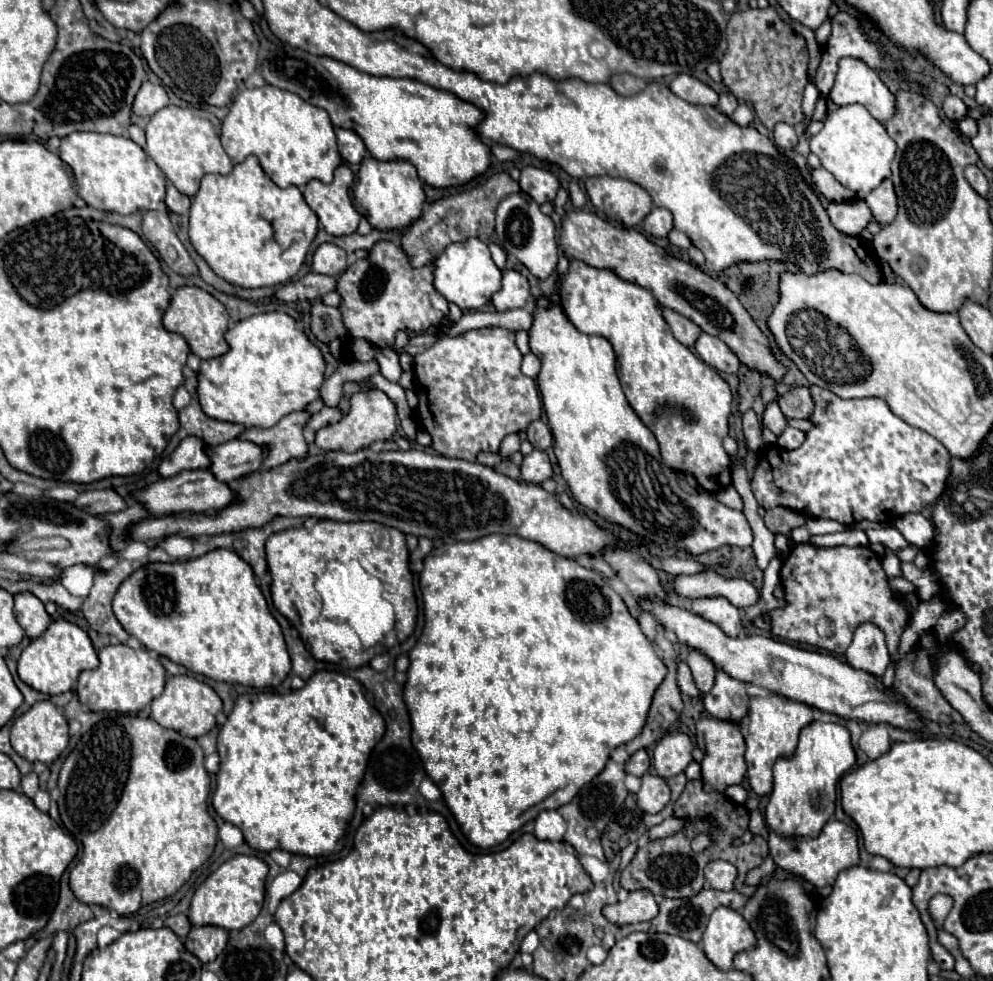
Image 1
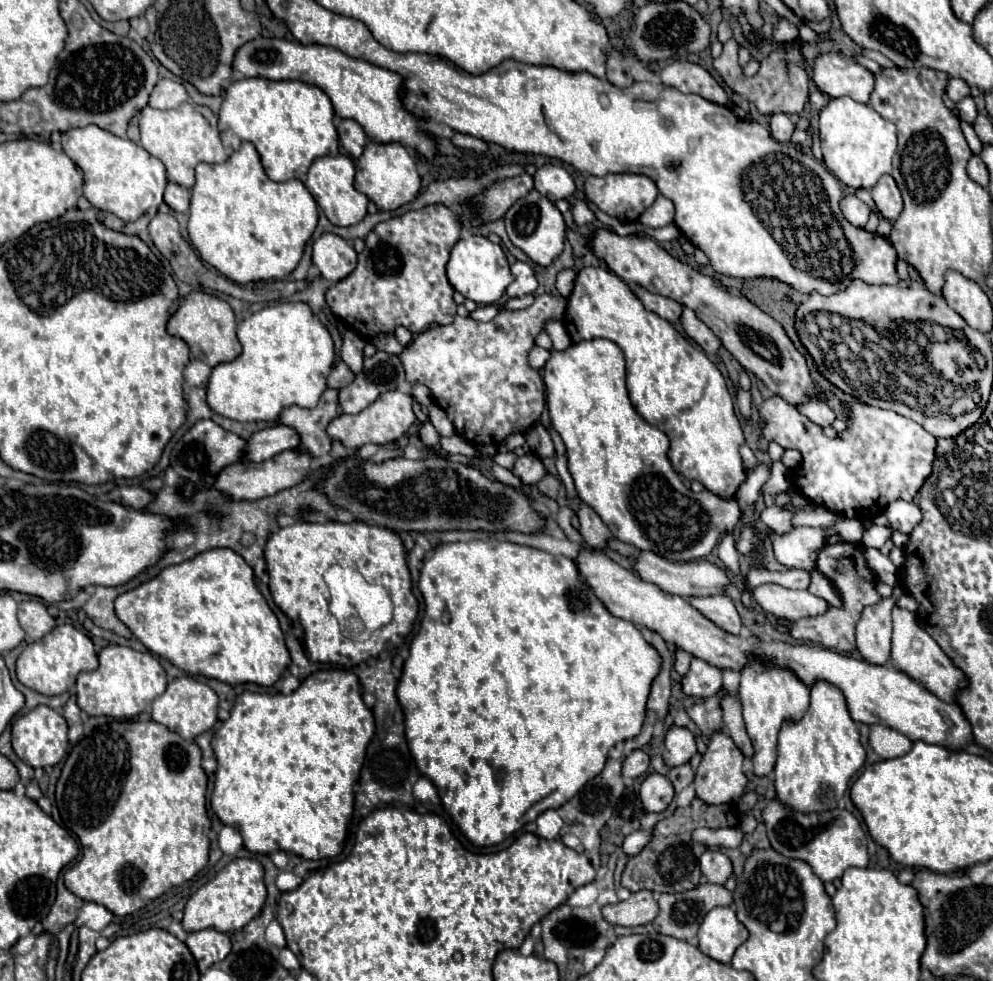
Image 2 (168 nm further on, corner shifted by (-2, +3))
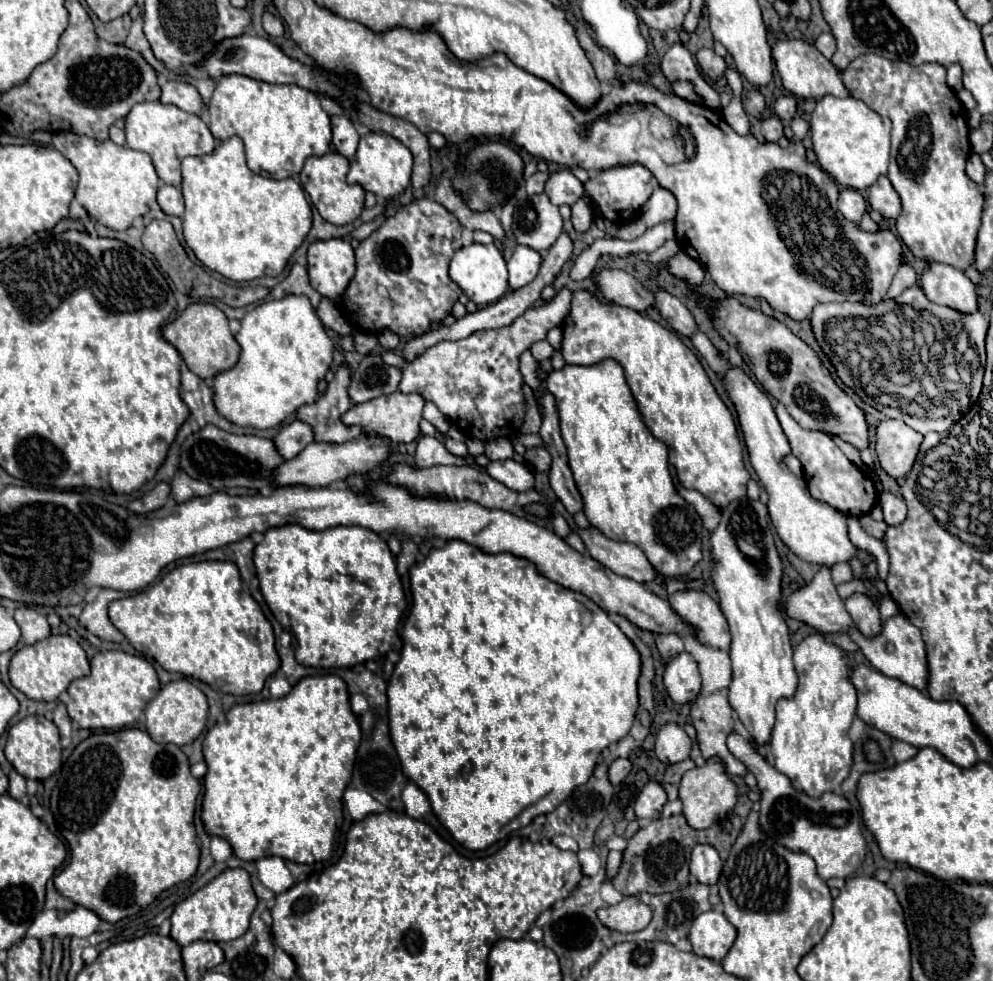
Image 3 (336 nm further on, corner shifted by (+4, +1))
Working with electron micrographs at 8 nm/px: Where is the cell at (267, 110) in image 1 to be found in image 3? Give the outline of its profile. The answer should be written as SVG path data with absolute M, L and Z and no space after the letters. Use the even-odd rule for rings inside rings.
M230 74L224 76L214 90L214 96L208 104L208 126L216 140L228 140L230 136L240 136L246 146L248 168L264 178L282 180L282 178L296 178L302 170L302 164L308 156L324 156L330 152L330 118L320 106L320 98L296 84L268 84L260 80L252 80L248 76Z

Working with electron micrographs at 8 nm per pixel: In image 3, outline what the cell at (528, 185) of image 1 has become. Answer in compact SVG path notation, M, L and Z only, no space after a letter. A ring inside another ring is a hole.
M564 168L564 170L550 174L544 194L556 206L562 206L562 204L572 206L584 194L584 188L582 188L582 182L568 168Z

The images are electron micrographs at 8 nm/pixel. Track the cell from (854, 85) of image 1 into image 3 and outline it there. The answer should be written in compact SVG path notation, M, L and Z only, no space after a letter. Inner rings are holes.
M802 40L776 42L774 48L772 48L772 56L776 60L776 68L778 68L778 74L782 78L784 88L790 90L794 96L798 96L798 98L814 98L814 100L820 100L826 94L840 96L840 98L850 96L848 88L844 86L840 70L828 58L824 58L812 44L806 44Z

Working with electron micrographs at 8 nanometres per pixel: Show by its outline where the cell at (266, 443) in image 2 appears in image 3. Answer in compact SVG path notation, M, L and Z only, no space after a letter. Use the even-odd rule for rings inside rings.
M294 420L278 430L278 434L272 438L278 454L288 460L294 458L304 446L312 442L312 428L300 420Z

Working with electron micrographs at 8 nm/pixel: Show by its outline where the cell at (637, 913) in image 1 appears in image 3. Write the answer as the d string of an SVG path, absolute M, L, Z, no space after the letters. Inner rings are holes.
M626 896L620 904L606 906L598 910L598 920L610 930L618 932L638 932L646 928L652 920L650 908L640 900L640 896Z

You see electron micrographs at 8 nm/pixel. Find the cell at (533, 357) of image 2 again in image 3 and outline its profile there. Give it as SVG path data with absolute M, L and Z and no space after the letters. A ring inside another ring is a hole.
M540 340L540 342L536 342L536 346L532 346L532 356L538 360L538 362L542 362L542 360L548 360L550 356L552 356L552 352L554 352L554 348L546 342L546 340Z

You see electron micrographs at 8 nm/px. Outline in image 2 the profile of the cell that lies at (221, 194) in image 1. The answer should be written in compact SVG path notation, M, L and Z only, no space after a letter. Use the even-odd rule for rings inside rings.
M242 142L222 164L196 166L188 222L190 242L204 262L238 284L288 276L298 266L316 222L318 206L306 186L300 180L270 180L250 142Z

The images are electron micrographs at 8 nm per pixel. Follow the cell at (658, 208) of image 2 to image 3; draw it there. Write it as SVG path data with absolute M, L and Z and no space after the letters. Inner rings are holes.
M658 186L652 192L652 196L648 198L648 202L642 206L640 218L634 224L626 226L626 230L620 230L616 238L634 240L634 238L642 236L648 228L674 220L674 216L676 216L676 198L672 196L672 192Z

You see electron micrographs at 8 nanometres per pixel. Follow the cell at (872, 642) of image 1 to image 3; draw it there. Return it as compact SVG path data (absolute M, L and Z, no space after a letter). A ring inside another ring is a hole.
M854 594L846 600L846 610L852 616L852 622L866 638L876 638L882 632L882 620L878 606L862 594Z

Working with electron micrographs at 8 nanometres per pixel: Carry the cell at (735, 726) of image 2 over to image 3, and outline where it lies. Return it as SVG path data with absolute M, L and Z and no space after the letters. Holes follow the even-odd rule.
M738 732L728 734L728 750L756 776L758 788L762 792L760 800L760 828L778 844L792 852L804 852L814 858L818 876L828 878L848 878L854 874L866 854L866 842L862 836L860 812L850 806L850 802L840 794L824 794L820 798L808 798L792 788L790 780L770 766L764 756L754 750L754 746Z

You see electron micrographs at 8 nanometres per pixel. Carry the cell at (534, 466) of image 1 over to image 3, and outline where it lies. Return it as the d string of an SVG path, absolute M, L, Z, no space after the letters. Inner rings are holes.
M500 460L490 462L486 466L486 472L516 492L526 492L534 486L534 474L526 464L514 462L514 460Z

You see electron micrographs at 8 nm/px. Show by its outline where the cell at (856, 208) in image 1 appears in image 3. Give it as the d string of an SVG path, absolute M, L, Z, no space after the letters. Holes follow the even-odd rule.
M844 188L840 192L840 198L838 198L838 210L842 212L842 216L854 224L860 224L864 212L866 212L866 202L864 198L860 196L858 190L850 190L850 188Z

